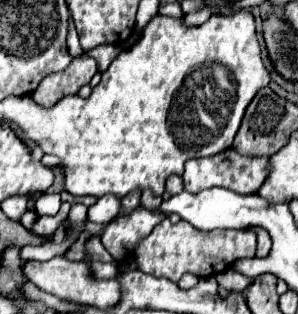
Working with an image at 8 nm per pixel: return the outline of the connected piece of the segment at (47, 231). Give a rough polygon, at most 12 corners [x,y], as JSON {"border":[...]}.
{"border":[[62,202],[58,214],[40,216],[32,232],[52,236],[68,216],[70,204]]}

